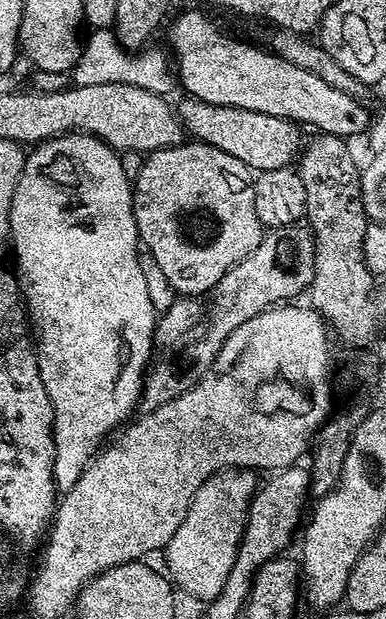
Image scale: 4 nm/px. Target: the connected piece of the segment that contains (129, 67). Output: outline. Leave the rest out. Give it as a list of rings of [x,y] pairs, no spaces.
[[[111,28],[95,29],[91,32],[92,39],[83,44],[80,50],[78,63],[72,70],[70,77],[77,85],[105,85],[118,82],[120,84],[142,87],[151,93],[160,96],[169,96],[178,81],[175,77],[169,56],[167,57],[158,49],[143,48],[134,54],[130,54],[120,45],[115,32]]]

